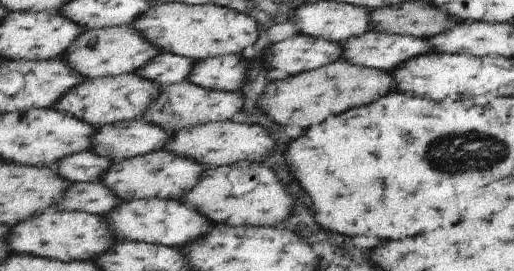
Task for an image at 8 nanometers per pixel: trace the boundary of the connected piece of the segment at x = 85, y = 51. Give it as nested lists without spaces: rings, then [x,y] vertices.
[[[122,25],[84,31],[71,44],[67,53],[58,59],[64,60],[73,71],[86,79],[97,79],[136,73],[138,69],[142,69],[148,62],[154,60],[158,54],[160,54],[159,48],[148,43],[142,32],[132,28],[131,25]]]

